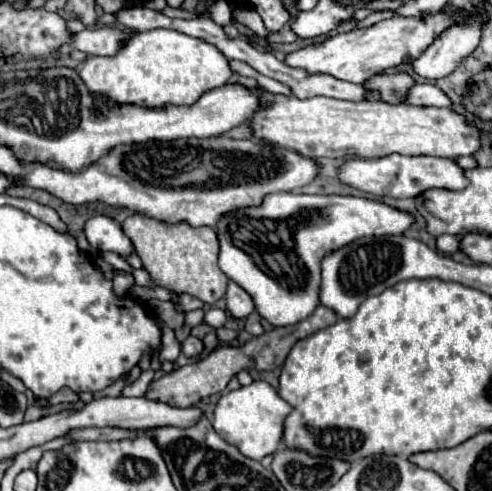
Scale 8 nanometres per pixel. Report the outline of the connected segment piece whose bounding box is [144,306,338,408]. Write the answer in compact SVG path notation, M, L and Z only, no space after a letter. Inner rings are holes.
M318 306L314 310L312 316L308 316L306 320L298 322L296 328L290 326L290 328L274 328L270 334L262 334L262 336L256 336L252 338L250 342L246 342L244 346L218 346L214 348L204 360L198 360L194 364L188 364L188 366L182 366L182 368L176 368L172 370L170 374L164 374L162 378L158 380L152 380L148 384L148 390L144 394L144 398L148 400L158 400L158 402L166 402L170 406L178 406L178 408L186 408L186 406L194 406L198 404L202 398L210 396L210 394L216 394L220 390L226 388L228 380L232 376L236 376L240 370L250 370L250 368L256 368L256 370L276 370L284 364L288 352L292 350L292 346L298 342L298 340L304 340L308 338L310 334L322 330L322 328L328 328L336 322L336 314L326 308L326 306ZM274 334L278 334L278 342L274 342Z

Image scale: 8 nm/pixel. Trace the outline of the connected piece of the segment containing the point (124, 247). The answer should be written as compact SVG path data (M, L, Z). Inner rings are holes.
M94 216L86 222L86 238L92 248L98 252L114 252L122 258L128 258L134 252L132 240L120 230L120 226L106 216Z

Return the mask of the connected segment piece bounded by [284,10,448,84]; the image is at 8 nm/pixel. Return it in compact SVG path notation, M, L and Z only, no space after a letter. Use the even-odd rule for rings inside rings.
M442 10L432 18L404 18L394 16L390 20L378 22L368 28L356 28L346 34L336 34L326 38L320 44L310 44L302 50L290 52L284 58L284 64L290 68L302 68L308 74L328 74L346 82L364 82L368 74L380 74L388 68L400 66L402 62L416 60L440 30L444 30L444 22L448 22L448 14Z

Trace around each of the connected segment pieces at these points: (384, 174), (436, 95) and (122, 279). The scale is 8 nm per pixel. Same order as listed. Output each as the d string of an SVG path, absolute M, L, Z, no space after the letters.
M390 154L374 160L366 160L366 158L346 160L338 168L338 180L346 186L352 186L356 190L362 190L374 196L392 196L392 198L414 198L416 194L430 188L462 190L464 186L468 186L468 180L464 178L464 170L450 158L402 156L402 154Z
M416 84L410 90L408 102L414 106L446 106L446 108L452 104L450 98L440 88L430 84Z
M119 274L113 279L113 289L117 295L124 295L127 289L134 284L134 277L131 274Z

